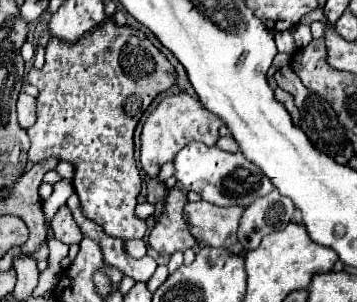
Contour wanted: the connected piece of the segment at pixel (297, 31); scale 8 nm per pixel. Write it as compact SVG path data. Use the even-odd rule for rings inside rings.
M297 25L297 27L293 27L293 29L291 29L291 33L293 33L293 37L295 37L297 49L305 47L305 45L313 39L313 37L311 37L311 29L309 29L307 25Z

